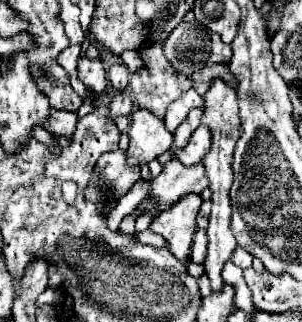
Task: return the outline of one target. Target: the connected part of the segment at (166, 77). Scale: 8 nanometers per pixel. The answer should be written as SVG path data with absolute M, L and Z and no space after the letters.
M163 43L147 45L147 49L139 49L139 55L145 67L131 75L131 91L141 109L163 119L167 105L191 89L191 77L173 69L163 53Z

